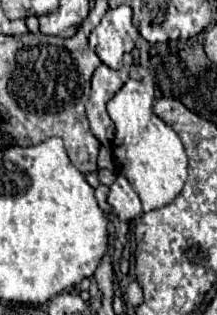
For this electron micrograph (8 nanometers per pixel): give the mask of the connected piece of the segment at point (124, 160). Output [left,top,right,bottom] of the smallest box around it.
[107,65,187,211]

